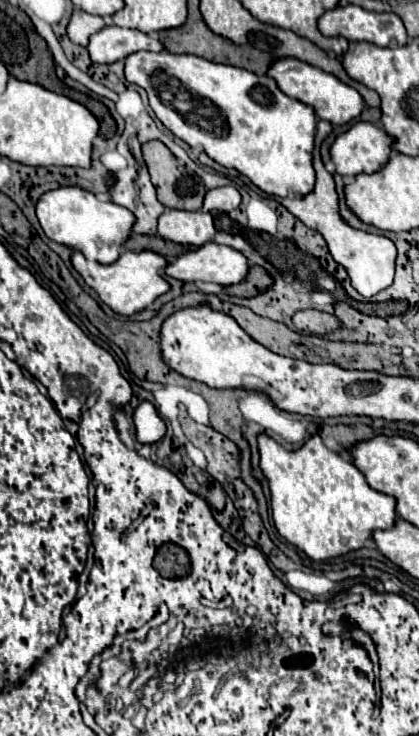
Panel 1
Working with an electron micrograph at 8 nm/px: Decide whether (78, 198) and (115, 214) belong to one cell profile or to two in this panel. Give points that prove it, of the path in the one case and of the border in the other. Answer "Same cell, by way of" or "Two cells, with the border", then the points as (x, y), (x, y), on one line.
Same cell, by way of (114, 220)

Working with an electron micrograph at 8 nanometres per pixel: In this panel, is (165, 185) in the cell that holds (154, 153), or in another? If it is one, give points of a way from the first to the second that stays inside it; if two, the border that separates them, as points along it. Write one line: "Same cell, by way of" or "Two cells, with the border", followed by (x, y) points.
Same cell, by way of (161, 169)

